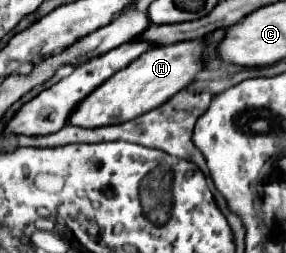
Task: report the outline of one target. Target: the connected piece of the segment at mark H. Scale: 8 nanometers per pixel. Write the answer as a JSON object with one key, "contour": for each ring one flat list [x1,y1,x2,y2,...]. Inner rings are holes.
{"contour":[[205,39,151,47,133,63,129,63,125,69,117,71,111,79,99,85,89,97,85,97,85,101,81,101,73,111,73,115,69,117,69,123,79,127,115,125,135,119,163,105,169,97,185,89,195,79,195,75,205,67,205,51,207,51]]}

